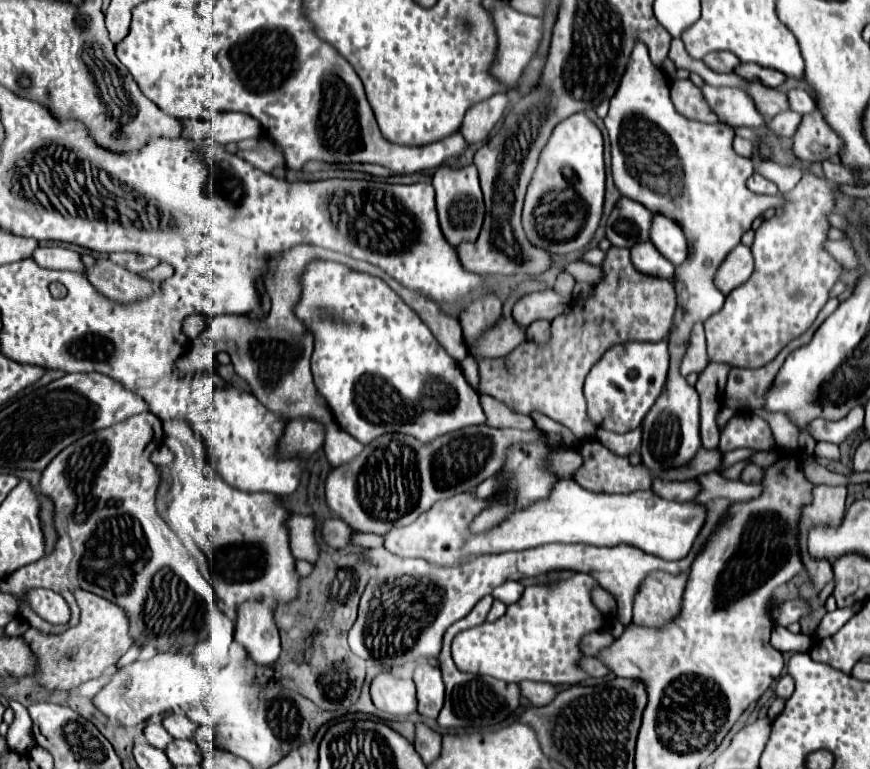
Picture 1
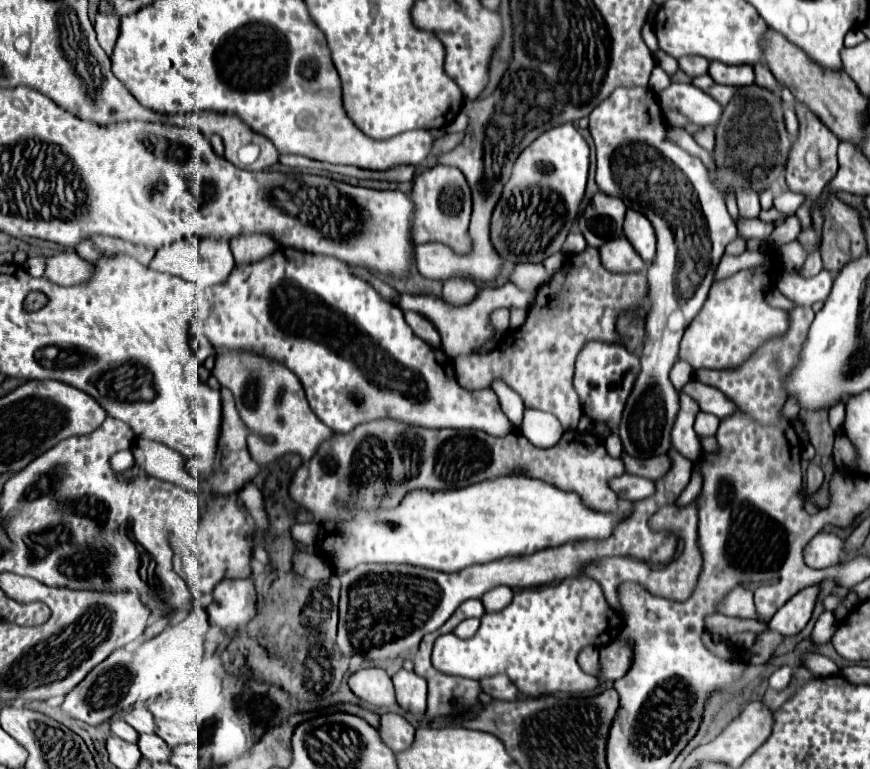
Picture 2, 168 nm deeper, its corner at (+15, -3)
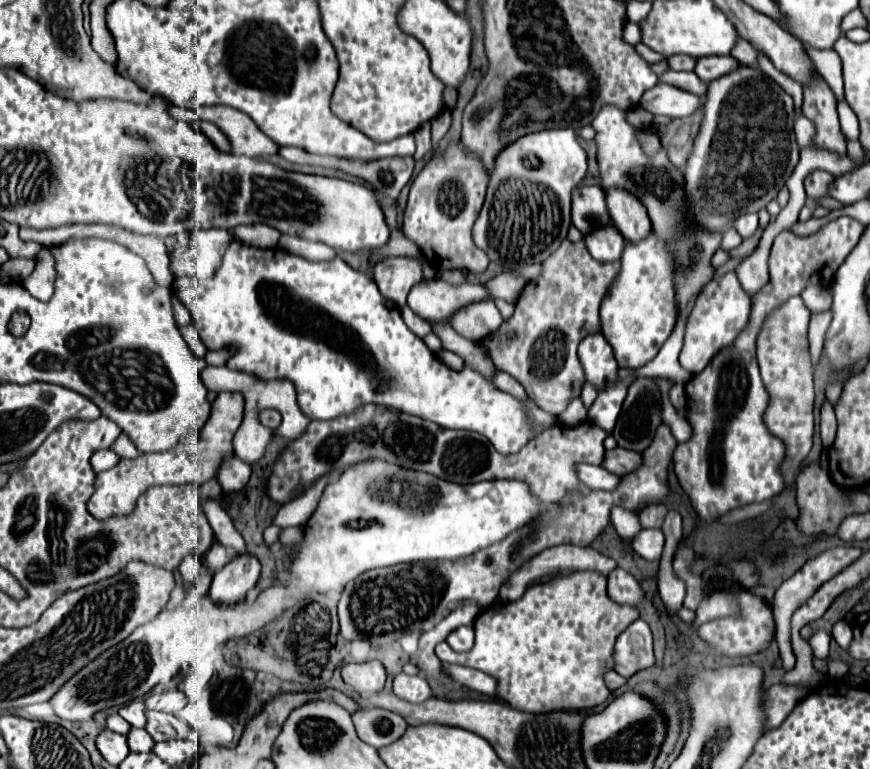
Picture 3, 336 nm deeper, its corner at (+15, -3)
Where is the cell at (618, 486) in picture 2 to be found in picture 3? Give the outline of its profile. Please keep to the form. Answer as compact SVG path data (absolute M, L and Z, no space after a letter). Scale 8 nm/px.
M580 464L576 476L580 476L580 482L590 490L614 490L620 484L620 476L594 464Z

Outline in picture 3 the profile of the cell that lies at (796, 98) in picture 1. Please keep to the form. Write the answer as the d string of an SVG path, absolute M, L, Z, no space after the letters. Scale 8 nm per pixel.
M744 38L736 40L736 48L732 48L730 54L732 54L740 64L744 64L744 66L756 64L756 50L754 50L752 44L748 44L748 40L744 40Z

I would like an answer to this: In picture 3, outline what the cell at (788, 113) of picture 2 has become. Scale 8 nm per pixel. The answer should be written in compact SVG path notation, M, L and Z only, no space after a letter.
M798 116L796 118L796 124L794 124L794 132L796 132L796 138L798 138L798 146L800 148L812 146L812 140L816 136L816 128L814 128L814 124L808 118Z

